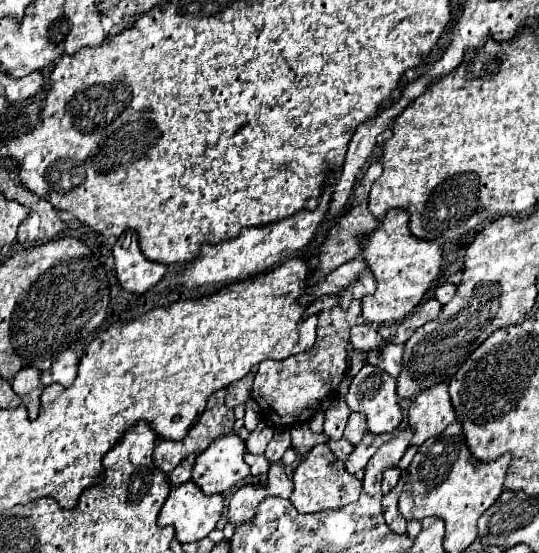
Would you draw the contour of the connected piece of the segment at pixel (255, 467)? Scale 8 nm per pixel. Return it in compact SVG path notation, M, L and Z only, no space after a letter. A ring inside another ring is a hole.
M250 454L248 458L246 458L246 464L250 466L250 472L252 472L252 476L264 476L266 472L268 472L268 460L266 460L266 456L254 456L254 454Z

